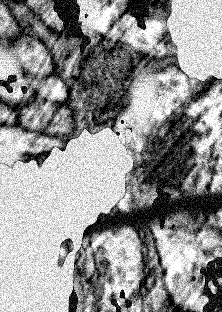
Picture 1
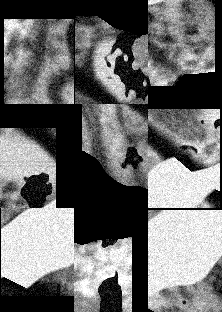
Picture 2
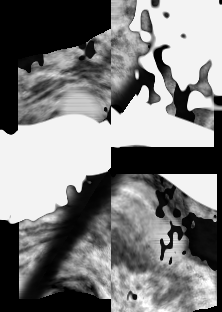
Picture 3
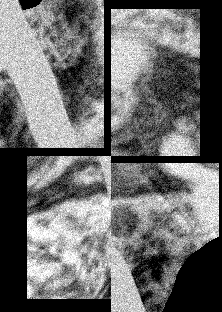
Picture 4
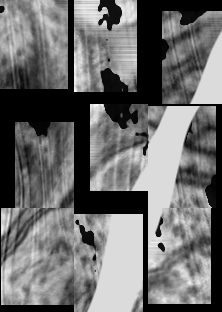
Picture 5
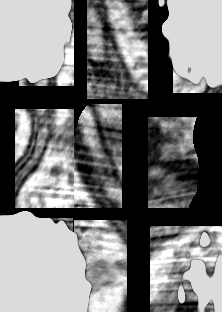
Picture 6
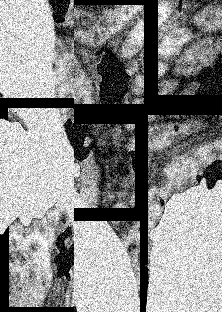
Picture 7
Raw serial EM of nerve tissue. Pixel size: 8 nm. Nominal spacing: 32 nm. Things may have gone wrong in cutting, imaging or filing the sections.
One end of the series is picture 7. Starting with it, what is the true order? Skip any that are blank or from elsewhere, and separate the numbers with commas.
7, 6, 5, 4, 3, 2, 1

